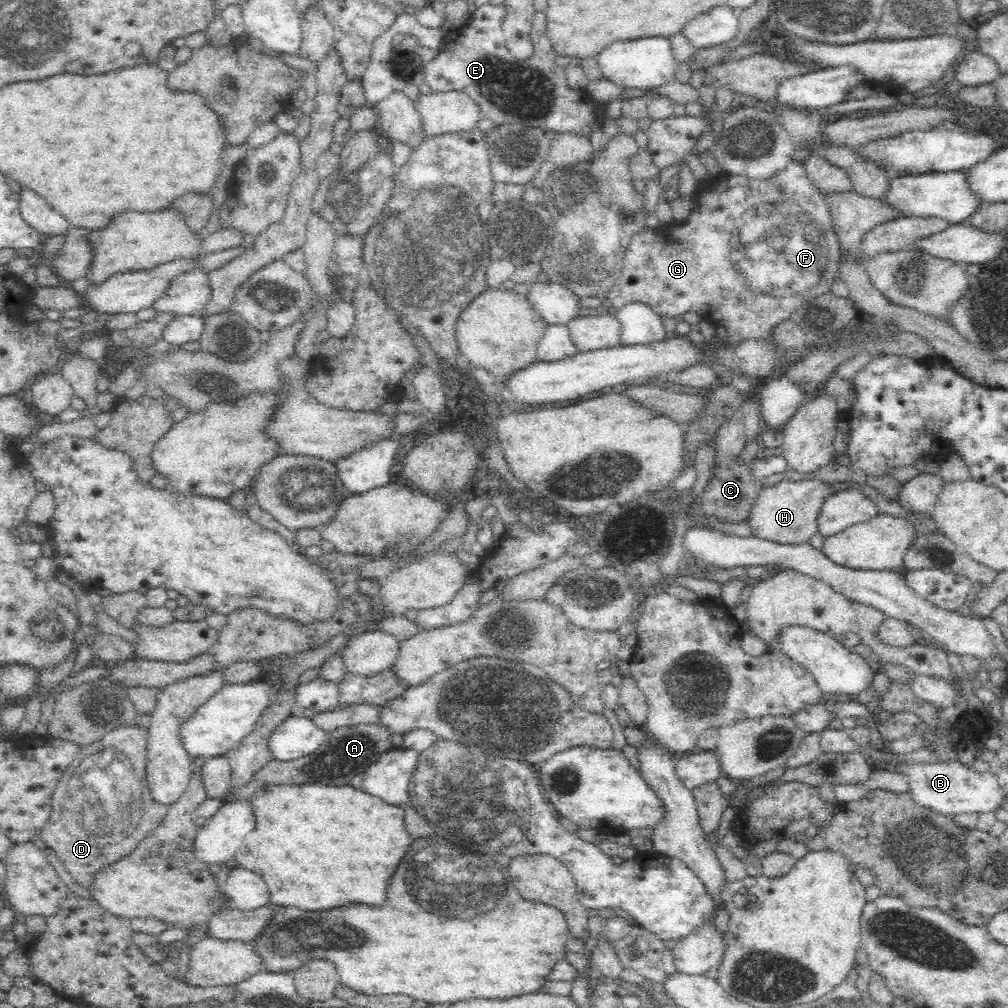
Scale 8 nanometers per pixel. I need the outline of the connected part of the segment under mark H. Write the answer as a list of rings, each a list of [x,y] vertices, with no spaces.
[[[818,478],[780,479],[764,487],[760,492],[754,508],[751,510],[748,524],[752,536],[778,544],[800,544],[809,542],[818,530],[818,516],[821,506],[834,492],[830,482]]]

